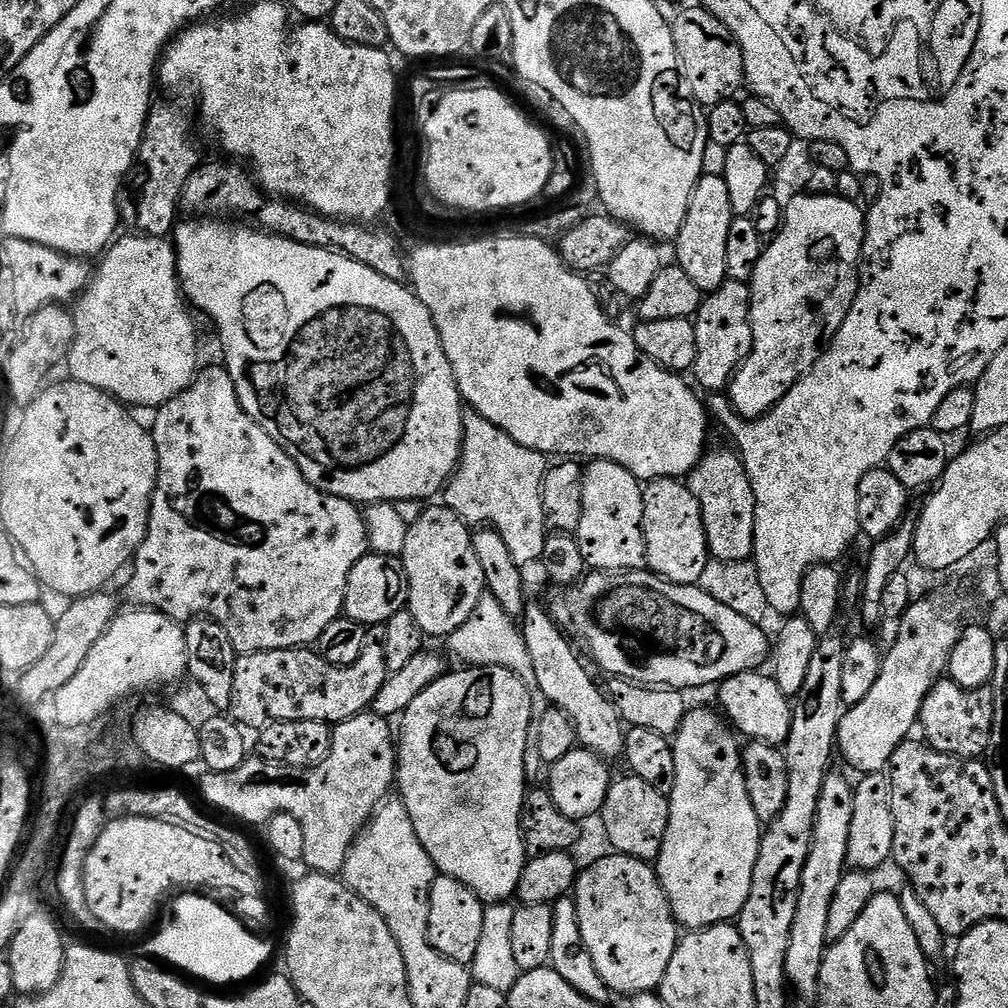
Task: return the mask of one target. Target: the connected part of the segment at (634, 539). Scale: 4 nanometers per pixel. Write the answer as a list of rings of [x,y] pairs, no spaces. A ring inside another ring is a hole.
[[[593,460],[584,468],[582,492],[582,522],[574,537],[580,544],[589,569],[611,574],[614,572],[635,572],[646,564],[646,542],[644,541],[644,489],[630,470],[609,460]]]

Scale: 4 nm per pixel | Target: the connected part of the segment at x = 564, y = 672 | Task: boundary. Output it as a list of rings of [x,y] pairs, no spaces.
[[[529,603],[524,609],[522,631],[526,650],[530,650],[530,662],[534,662],[534,678],[538,678],[542,694],[546,694],[549,705],[560,708],[572,719],[572,725],[576,728],[576,739],[583,747],[597,756],[619,757],[624,750],[626,725],[620,719],[612,701],[602,691],[601,685],[599,688],[592,681],[591,674],[584,669],[584,664],[580,661],[581,653],[572,649],[573,641],[566,635],[557,617],[553,613],[552,616],[540,604]]]

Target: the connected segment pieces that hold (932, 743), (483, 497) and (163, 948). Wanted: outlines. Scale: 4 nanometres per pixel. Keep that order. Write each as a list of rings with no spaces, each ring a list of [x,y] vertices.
[[[941,678],[933,684],[920,707],[918,728],[924,731],[923,739],[928,747],[964,760],[975,760],[987,753],[993,726],[994,698],[991,687],[963,688],[953,680]]]
[[[468,410],[464,414],[460,465],[445,487],[442,500],[465,524],[492,528],[502,534],[502,542],[510,546],[516,564],[535,565],[541,559],[546,539],[542,486],[549,467],[544,453],[514,442],[506,430],[494,426],[482,414]]]
[[[186,892],[180,904],[171,905],[170,920],[145,944],[143,953],[161,963],[168,962],[169,967],[193,979],[212,984],[234,984],[255,977],[260,972],[258,964],[268,956],[270,940],[261,935],[252,940],[230,920],[230,914],[214,908],[214,903],[207,895]]]

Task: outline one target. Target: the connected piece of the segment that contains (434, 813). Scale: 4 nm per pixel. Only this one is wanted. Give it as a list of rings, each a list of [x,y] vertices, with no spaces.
[[[464,666],[461,672],[449,671],[438,677],[432,685],[424,690],[408,709],[402,713],[400,732],[398,728],[398,759],[396,762],[396,784],[398,785],[399,799],[403,800],[406,810],[410,814],[410,822],[414,822],[414,834],[418,834],[418,842],[430,854],[432,863],[441,875],[458,878],[466,886],[470,886],[481,901],[489,903],[505,903],[516,892],[518,882],[521,880],[522,870],[528,861],[528,851],[525,846],[524,836],[521,834],[520,816],[524,808],[524,800],[528,793],[526,786],[526,750],[530,748],[530,737],[534,728],[532,719],[532,699],[528,687],[510,670],[498,666],[474,668]]]

